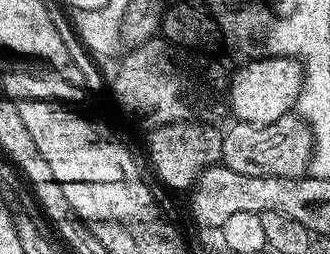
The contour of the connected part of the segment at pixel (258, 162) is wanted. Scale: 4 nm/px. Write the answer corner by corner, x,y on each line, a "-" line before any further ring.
296,114
279,118
279,122
271,122
267,126
255,126
240,122
230,123
229,129
224,129
221,137
220,163
226,168
235,170
235,174
251,174
252,176
274,176
296,180
304,177
309,171
309,158
311,155
311,137
304,120

